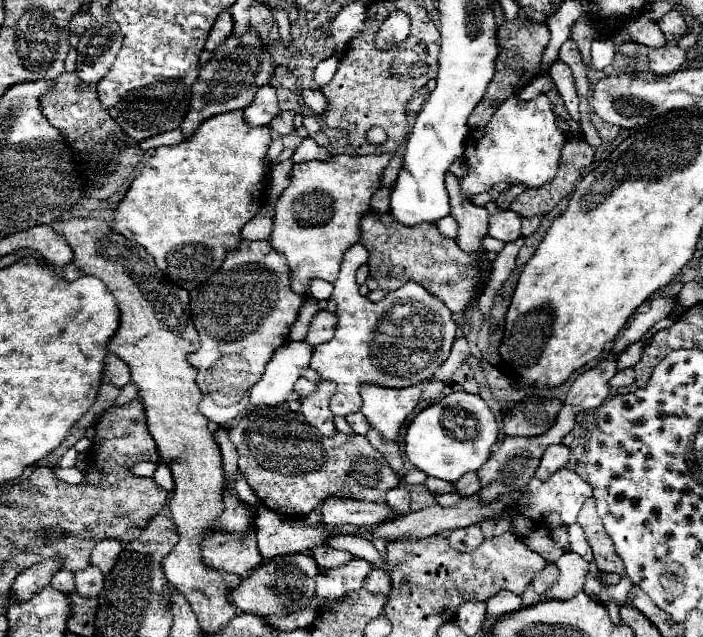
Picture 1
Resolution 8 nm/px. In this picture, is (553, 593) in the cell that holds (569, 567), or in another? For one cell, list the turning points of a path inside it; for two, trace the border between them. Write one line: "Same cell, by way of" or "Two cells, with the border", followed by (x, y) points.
Same cell, by way of (557, 591)

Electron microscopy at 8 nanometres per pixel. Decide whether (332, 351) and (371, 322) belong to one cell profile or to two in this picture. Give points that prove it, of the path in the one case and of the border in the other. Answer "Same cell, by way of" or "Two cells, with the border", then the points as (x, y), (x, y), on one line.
Same cell, by way of (337, 349)

